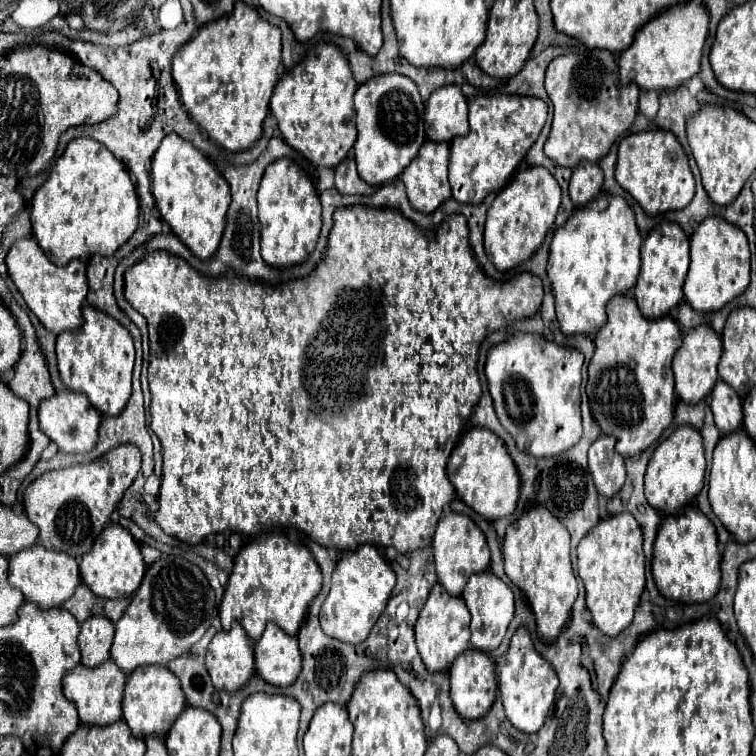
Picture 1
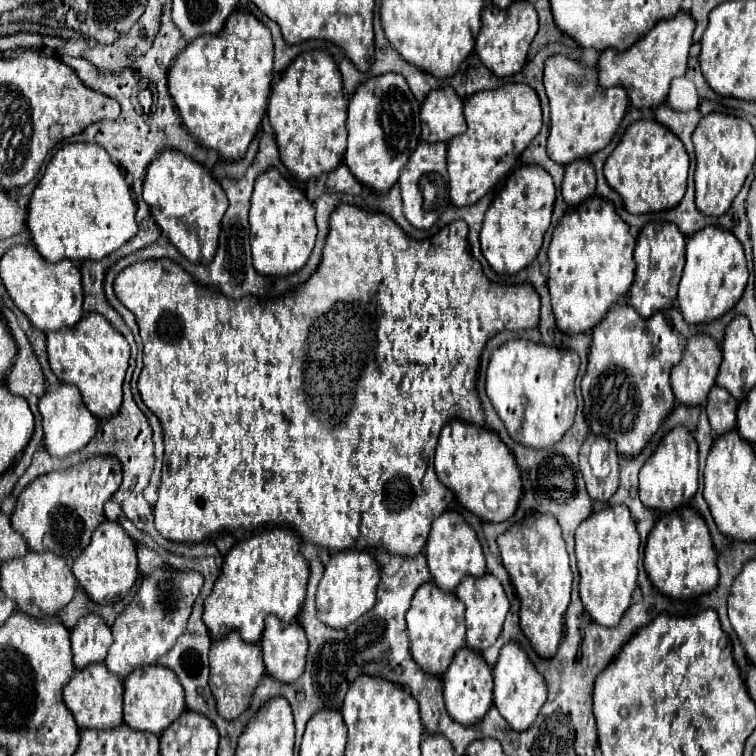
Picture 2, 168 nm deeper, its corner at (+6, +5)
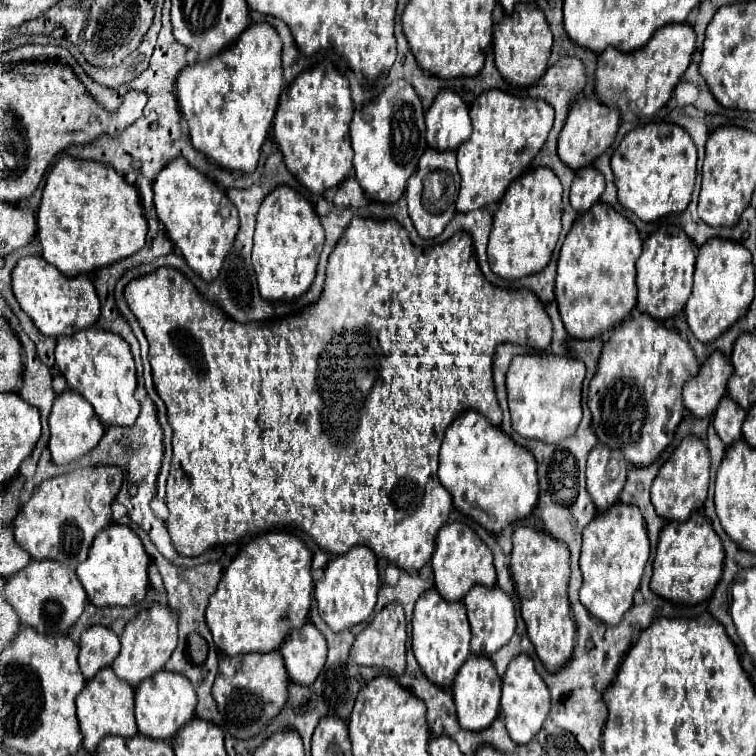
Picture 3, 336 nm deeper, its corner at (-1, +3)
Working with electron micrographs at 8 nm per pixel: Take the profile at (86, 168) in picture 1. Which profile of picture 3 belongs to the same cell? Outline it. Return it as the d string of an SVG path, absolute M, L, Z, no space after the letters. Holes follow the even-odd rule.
M63 156L61 160L57 160L57 164L47 176L43 200L37 214L37 226L39 240L43 246L41 256L65 276L93 272L97 268L105 268L127 256L133 256L145 246L147 238L147 220L143 216L137 188L127 184L125 178L115 172L113 166L91 160L75 160L71 156Z

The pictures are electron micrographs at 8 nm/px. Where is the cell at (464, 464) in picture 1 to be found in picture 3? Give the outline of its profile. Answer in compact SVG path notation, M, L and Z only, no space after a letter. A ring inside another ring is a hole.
M473 410L457 416L445 430L439 452L439 480L453 496L453 506L491 534L501 534L507 524L527 518L539 500L533 454Z

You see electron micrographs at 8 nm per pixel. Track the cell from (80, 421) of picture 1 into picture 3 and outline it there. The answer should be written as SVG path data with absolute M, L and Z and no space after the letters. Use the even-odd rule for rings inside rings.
M65 390L63 394L55 398L53 410L49 416L49 430L51 430L49 452L55 464L69 464L81 458L83 454L93 450L99 444L101 436L105 434L105 426L99 422L97 414L93 412L93 406L81 394L75 394L73 390Z

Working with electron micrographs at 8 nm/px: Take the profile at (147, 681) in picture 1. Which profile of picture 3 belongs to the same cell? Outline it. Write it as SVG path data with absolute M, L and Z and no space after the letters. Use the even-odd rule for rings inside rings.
M161 670L153 678L143 680L135 688L135 718L139 734L147 738L163 738L171 740L179 728L183 728L191 718L195 718L195 706L197 706L197 694L191 686L191 682L175 672Z

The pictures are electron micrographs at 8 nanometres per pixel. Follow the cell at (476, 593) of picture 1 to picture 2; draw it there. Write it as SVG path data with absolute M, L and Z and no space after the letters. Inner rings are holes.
M488 572L482 578L466 576L458 584L456 596L466 606L466 646L476 650L476 652L482 652L484 648L488 648L488 646L492 646L496 642L498 634L502 632L504 618L506 618L506 614L510 610L510 604L508 604L508 598L504 594L504 588L502 588L500 580L494 574Z

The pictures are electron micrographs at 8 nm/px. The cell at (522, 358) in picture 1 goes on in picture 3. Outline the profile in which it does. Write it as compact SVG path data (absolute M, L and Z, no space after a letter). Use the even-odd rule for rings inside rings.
M527 354L513 358L507 370L507 398L515 430L525 438L543 442L559 442L575 434L581 410L581 384L585 380L585 364L567 356Z

